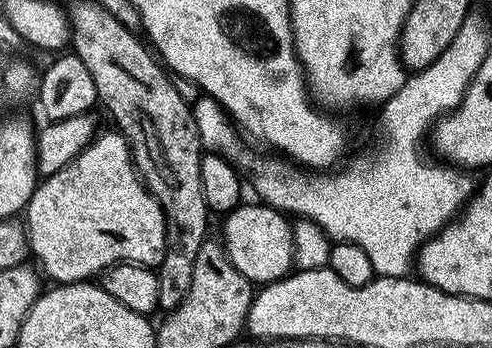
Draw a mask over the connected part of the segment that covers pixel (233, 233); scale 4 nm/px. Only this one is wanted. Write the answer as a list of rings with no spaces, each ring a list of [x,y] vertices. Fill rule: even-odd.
[[[242,203],[224,214],[225,226],[222,227],[220,236],[232,265],[247,280],[264,287],[271,281],[279,281],[289,276],[294,268],[293,225],[282,210],[273,209],[264,203],[256,204]]]

